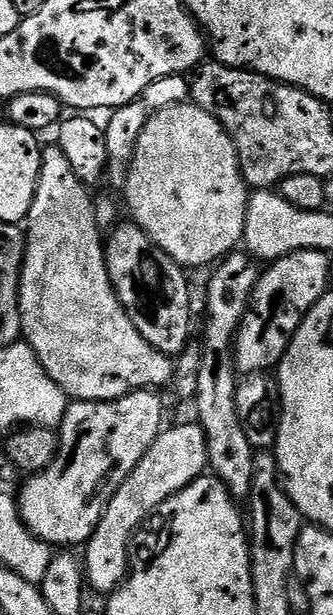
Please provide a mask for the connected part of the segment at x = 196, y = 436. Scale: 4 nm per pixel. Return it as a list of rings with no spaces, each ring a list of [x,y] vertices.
[[[197,423],[175,425],[172,429],[164,428],[159,438],[151,444],[149,451],[133,467],[133,471],[117,487],[117,495],[109,499],[109,507],[101,515],[101,523],[93,531],[85,546],[85,577],[91,586],[109,595],[124,583],[130,573],[133,560],[133,538],[141,526],[156,509],[161,508],[168,499],[189,487],[198,477],[204,476],[207,469],[207,444],[203,428]]]

